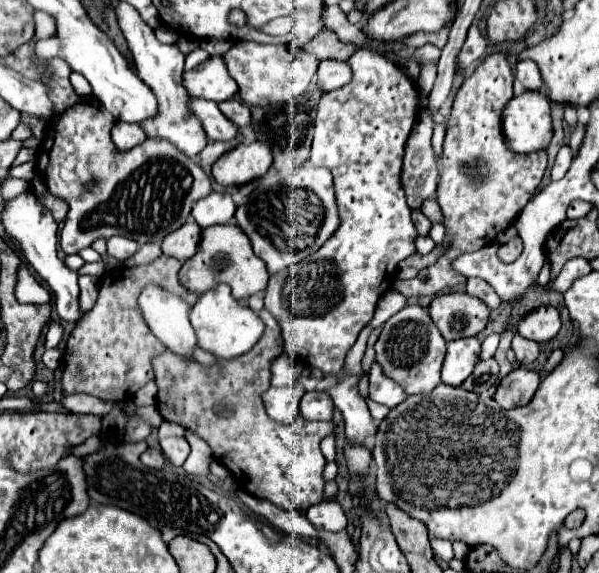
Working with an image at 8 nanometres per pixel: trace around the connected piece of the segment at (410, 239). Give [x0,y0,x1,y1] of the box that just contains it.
[264,49,420,375]

